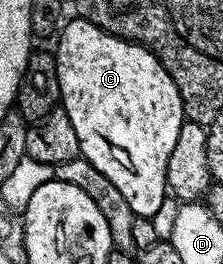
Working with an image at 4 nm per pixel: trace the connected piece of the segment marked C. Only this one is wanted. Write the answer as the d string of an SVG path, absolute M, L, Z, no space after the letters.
M73 18L67 24L60 29L55 47L61 91L60 107L67 110L67 118L71 118L71 126L75 126L81 156L89 160L91 166L99 170L99 174L107 174L107 178L111 178L119 194L127 198L127 206L131 206L134 216L156 217L156 212L164 206L167 197L167 158L186 121L179 90L171 74L163 70L159 58L155 58L155 54L143 46L107 34L99 26L80 18Z

